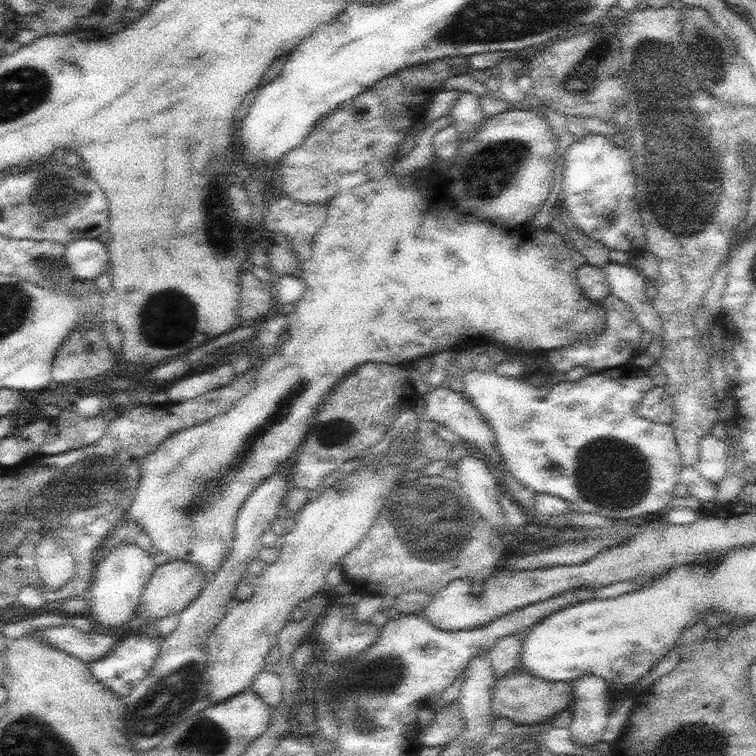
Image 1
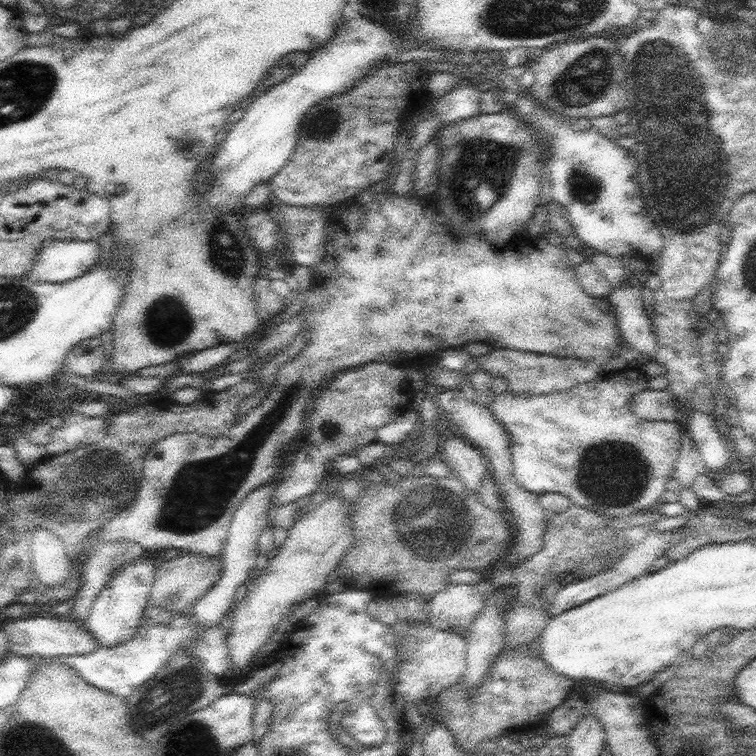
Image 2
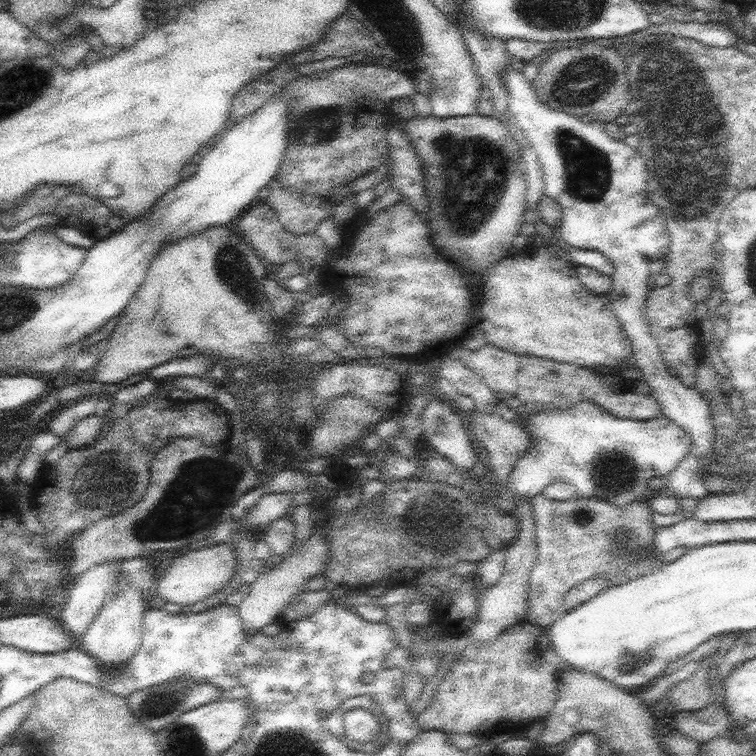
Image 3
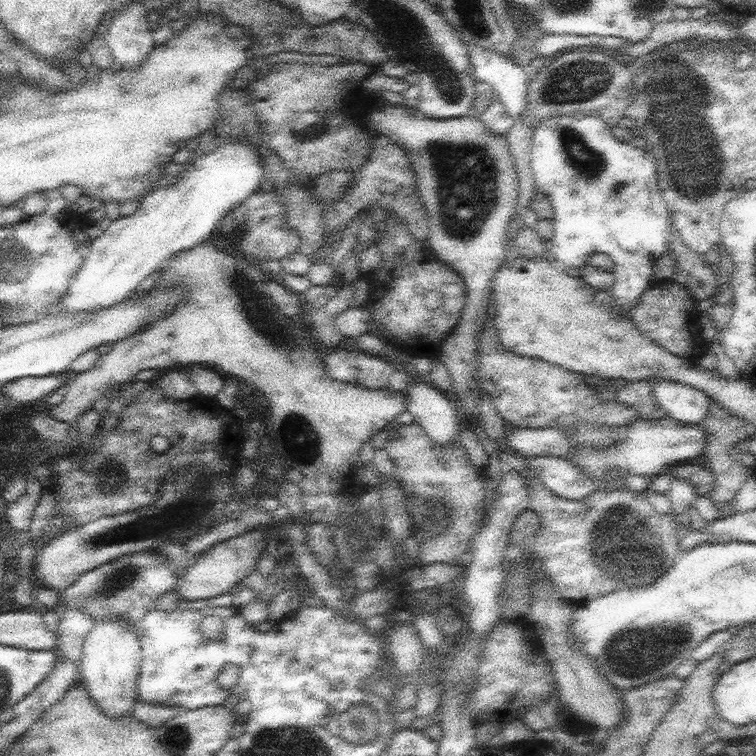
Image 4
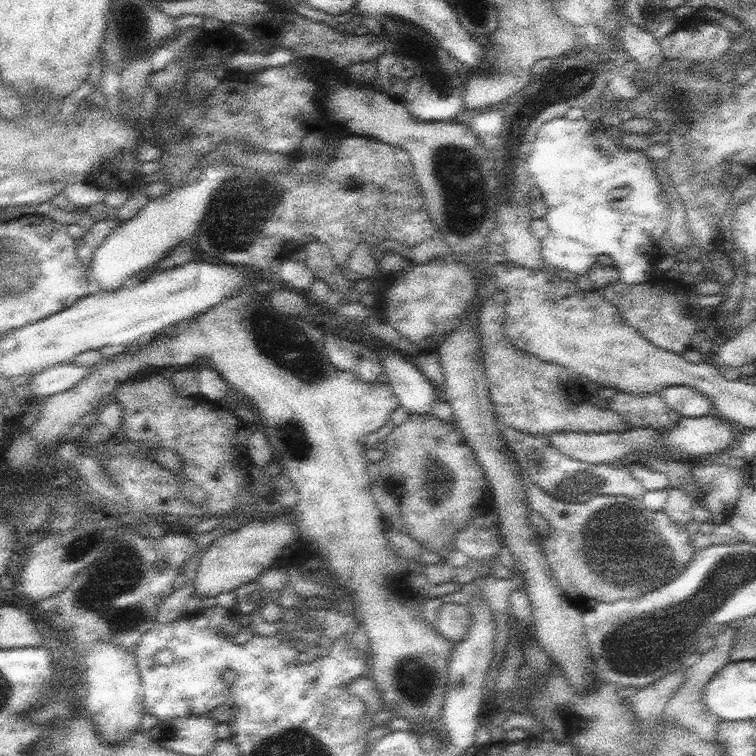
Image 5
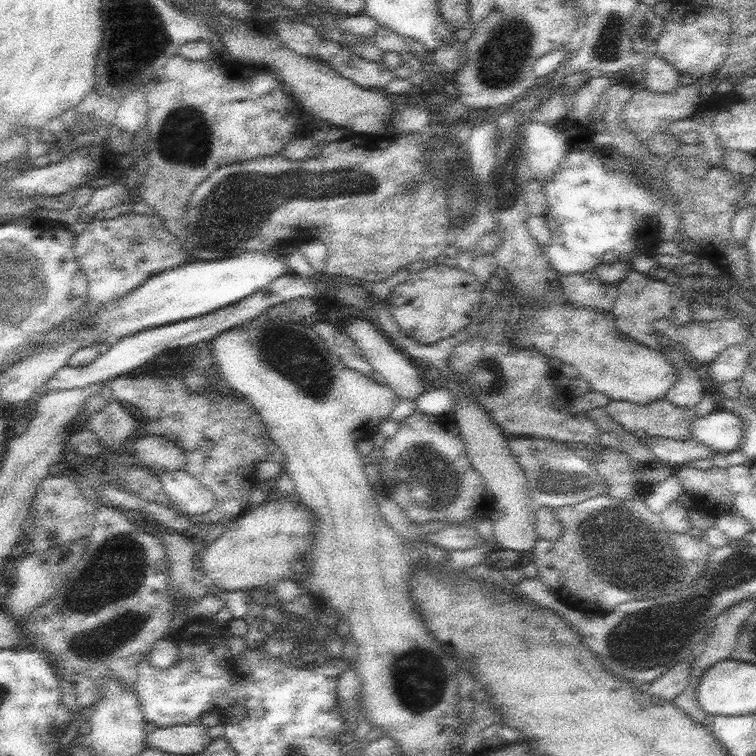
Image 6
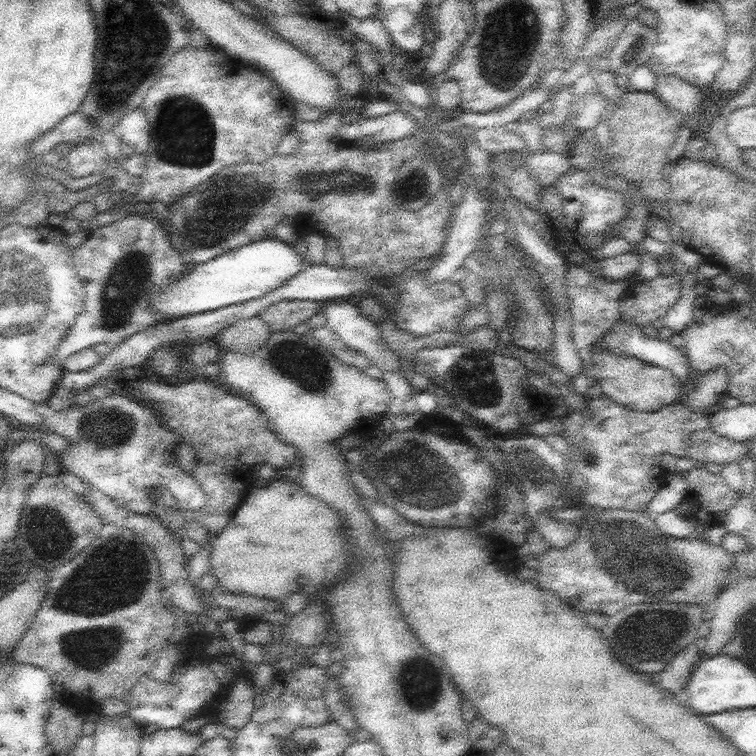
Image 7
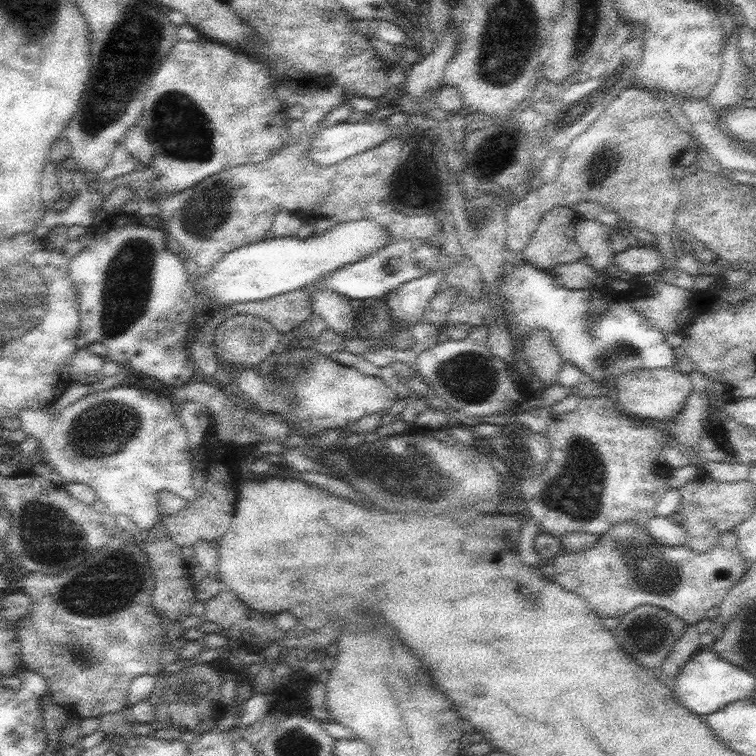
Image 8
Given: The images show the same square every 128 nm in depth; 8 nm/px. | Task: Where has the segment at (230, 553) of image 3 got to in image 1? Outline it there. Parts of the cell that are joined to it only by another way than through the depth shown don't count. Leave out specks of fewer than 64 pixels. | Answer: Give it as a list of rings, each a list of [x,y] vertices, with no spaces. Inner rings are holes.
[[[184,560],[162,563],[162,566],[157,566],[150,581],[146,584],[134,618],[150,621],[161,620],[174,614],[180,615],[200,596],[203,582],[205,579],[195,564]]]

